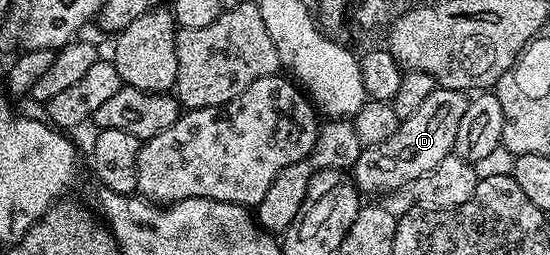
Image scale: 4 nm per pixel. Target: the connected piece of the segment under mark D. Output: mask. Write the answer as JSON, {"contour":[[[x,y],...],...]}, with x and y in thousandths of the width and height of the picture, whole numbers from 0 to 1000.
{"contour":[[[796,341],[776,373],[776,392],[755,435],[755,451],[735,463],[727,498],[698,561],[658,580],[651,631],[638,659],[638,690],[658,761],[715,757],[720,741],[749,729],[784,655],[793,655],[804,624],[824,596],[827,529],[835,482],[856,392],[855,369],[842,349],[804,349]]]}

